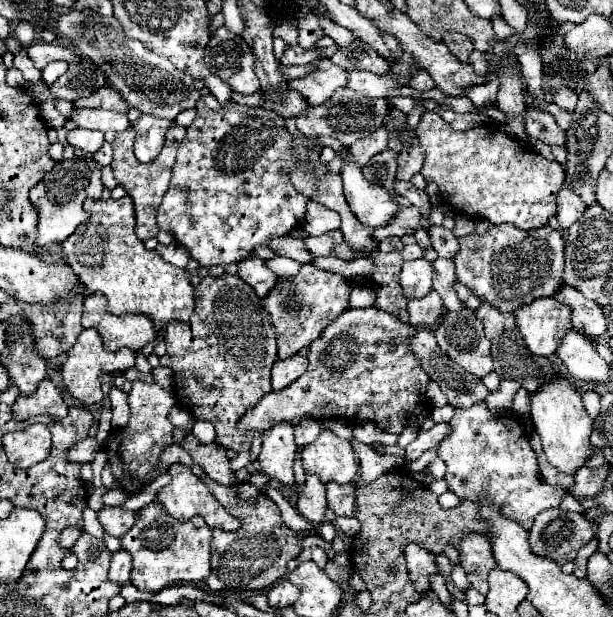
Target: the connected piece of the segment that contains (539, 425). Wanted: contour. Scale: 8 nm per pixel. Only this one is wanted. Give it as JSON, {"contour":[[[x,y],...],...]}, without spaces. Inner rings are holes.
{"contour":[[[556,378],[544,384],[536,394],[530,394],[530,400],[532,400],[530,410],[532,424],[542,440],[542,448],[548,462],[562,474],[578,472],[592,456],[592,446],[588,440],[592,432],[592,418],[584,410],[582,398],[576,392],[576,388],[572,388],[572,384],[566,378]]]}

